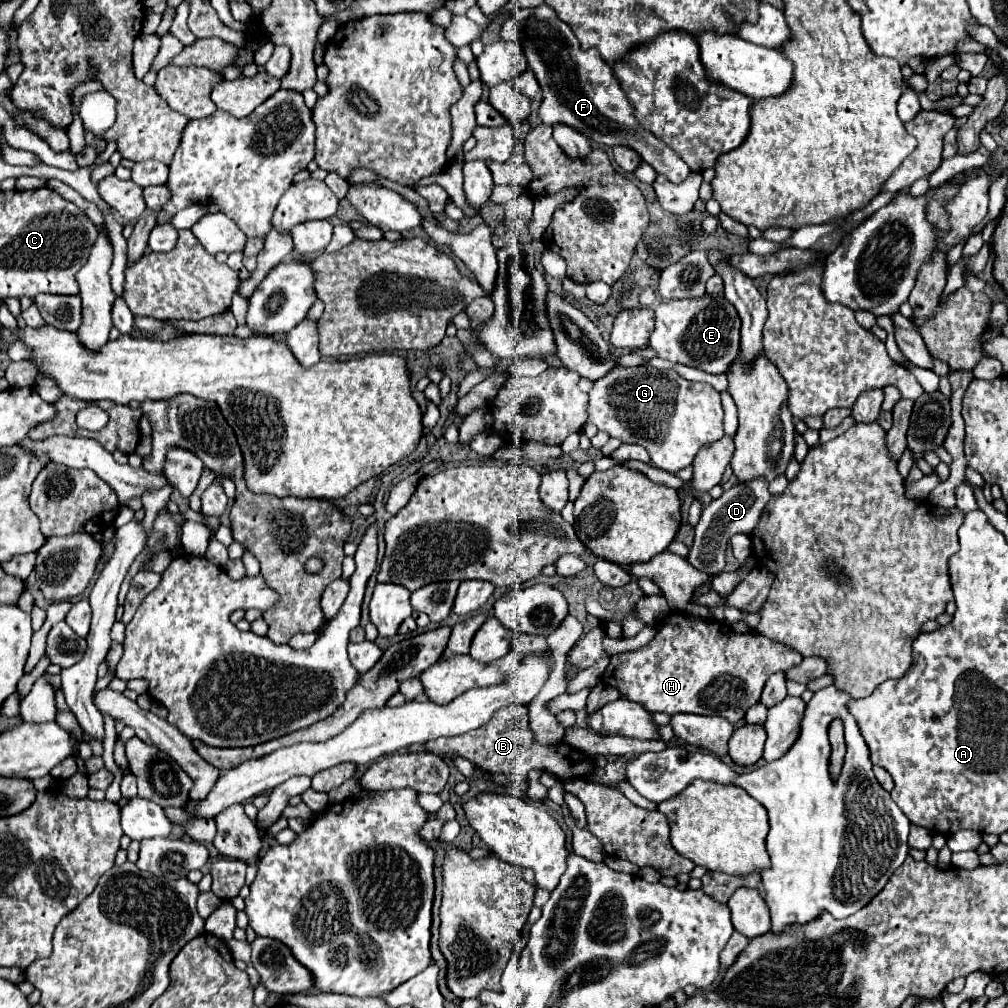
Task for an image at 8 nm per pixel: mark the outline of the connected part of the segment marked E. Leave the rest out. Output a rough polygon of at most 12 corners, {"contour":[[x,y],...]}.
{"contour":[[727,299],[655,307],[649,349],[673,363],[727,373],[739,315]]}

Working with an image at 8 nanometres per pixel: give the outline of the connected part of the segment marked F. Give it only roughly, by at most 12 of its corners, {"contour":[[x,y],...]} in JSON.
{"contour":[[549,5],[515,9],[539,121],[627,145],[669,181],[691,169],[635,121],[613,69]]}

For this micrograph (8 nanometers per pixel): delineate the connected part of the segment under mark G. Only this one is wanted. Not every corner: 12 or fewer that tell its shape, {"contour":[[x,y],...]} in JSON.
{"contour":[[649,365],[593,381],[587,421],[669,473],[723,437],[719,393]]}

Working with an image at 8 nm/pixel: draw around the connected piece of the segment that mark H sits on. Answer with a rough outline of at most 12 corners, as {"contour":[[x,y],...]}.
{"contour":[[661,619],[603,683],[647,711],[735,725],[803,657],[721,623]]}

